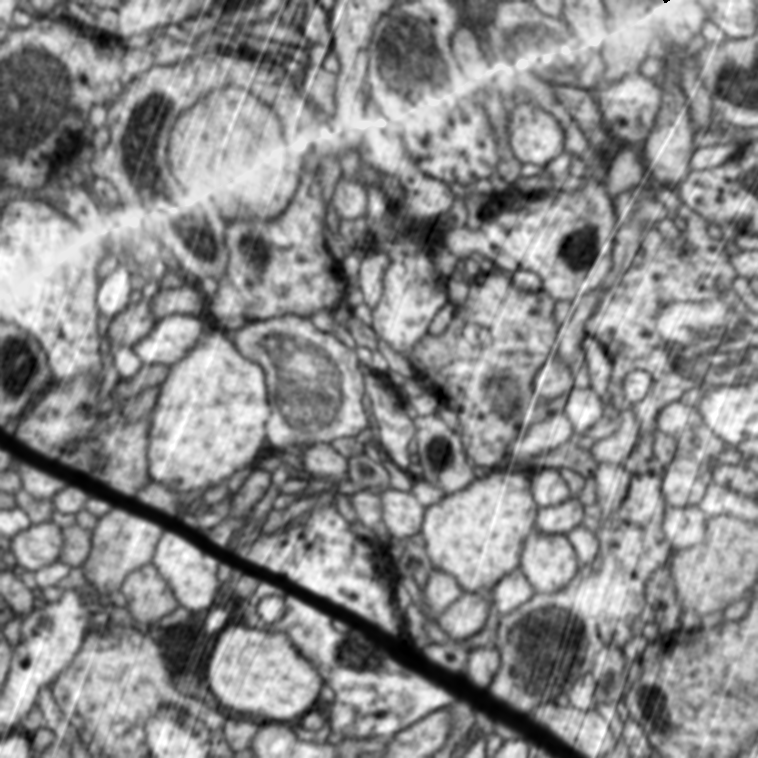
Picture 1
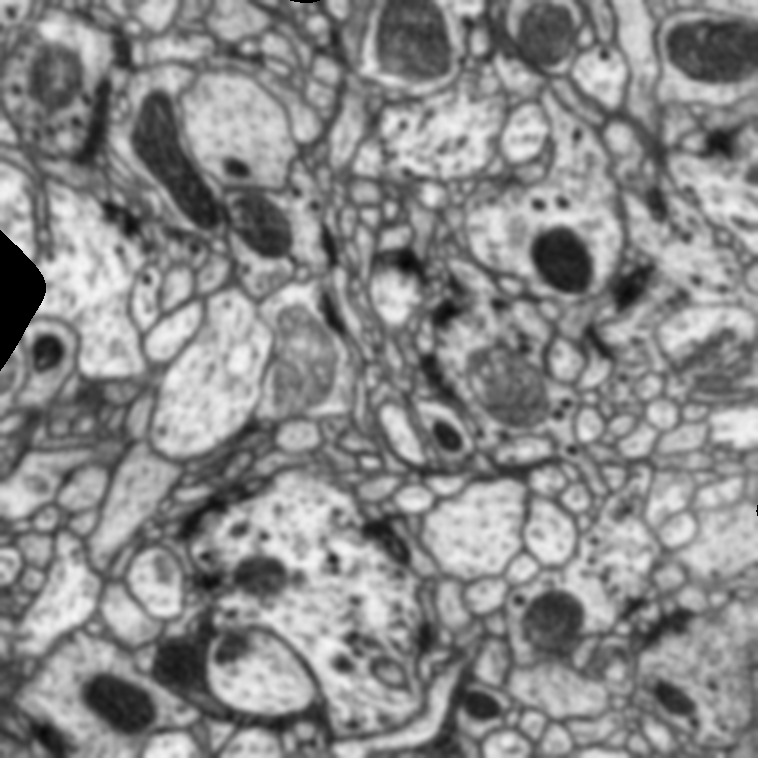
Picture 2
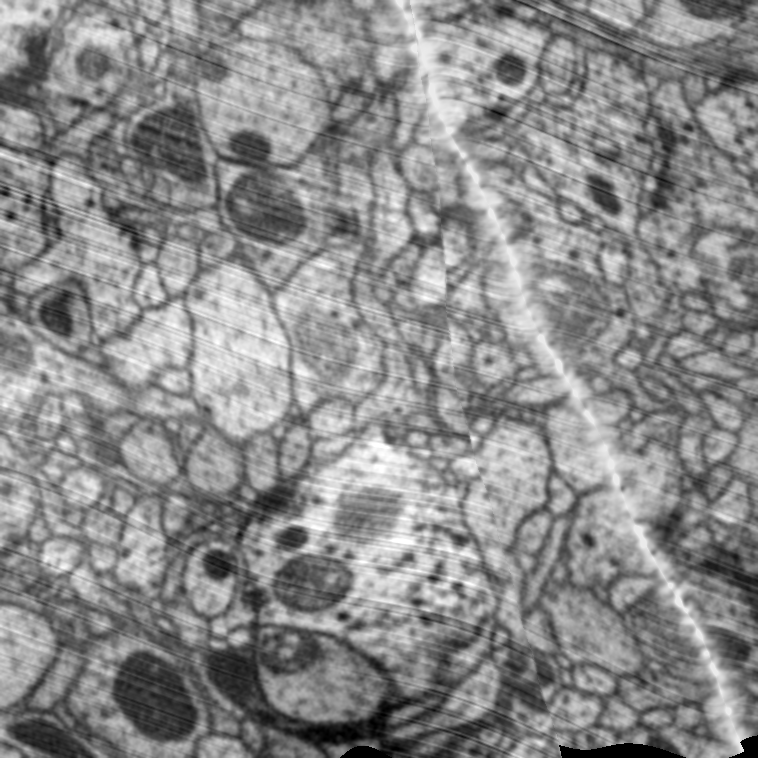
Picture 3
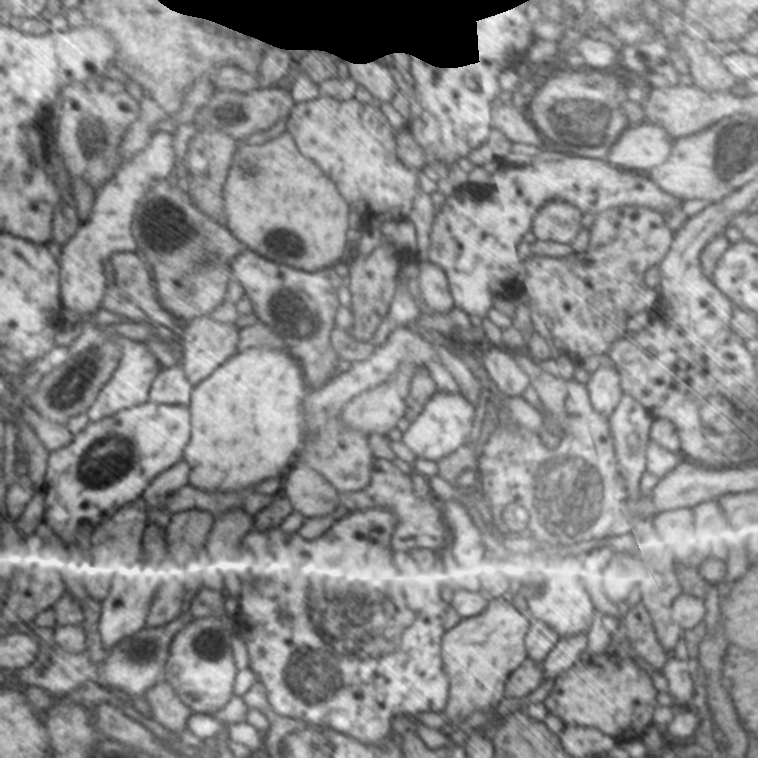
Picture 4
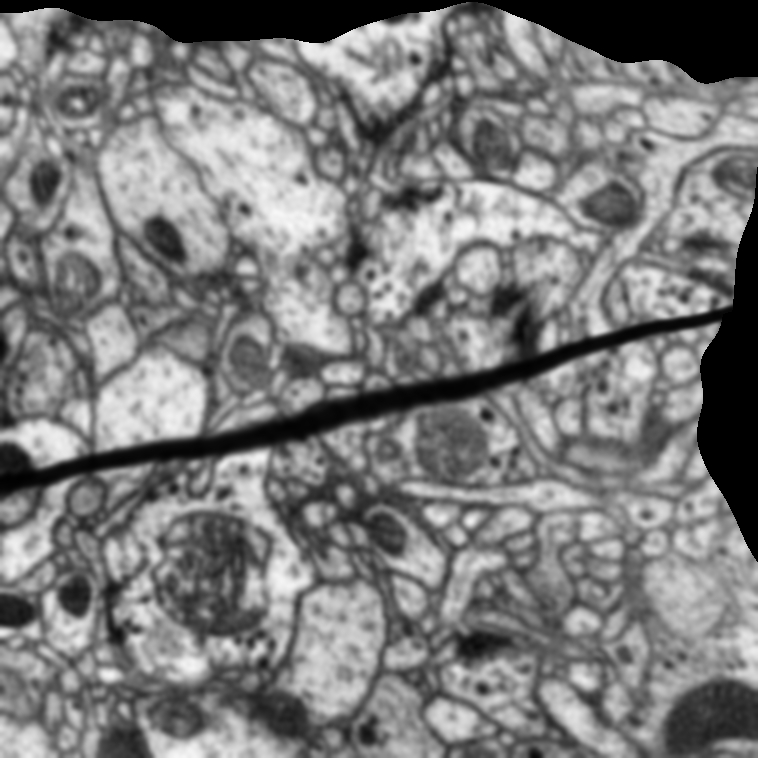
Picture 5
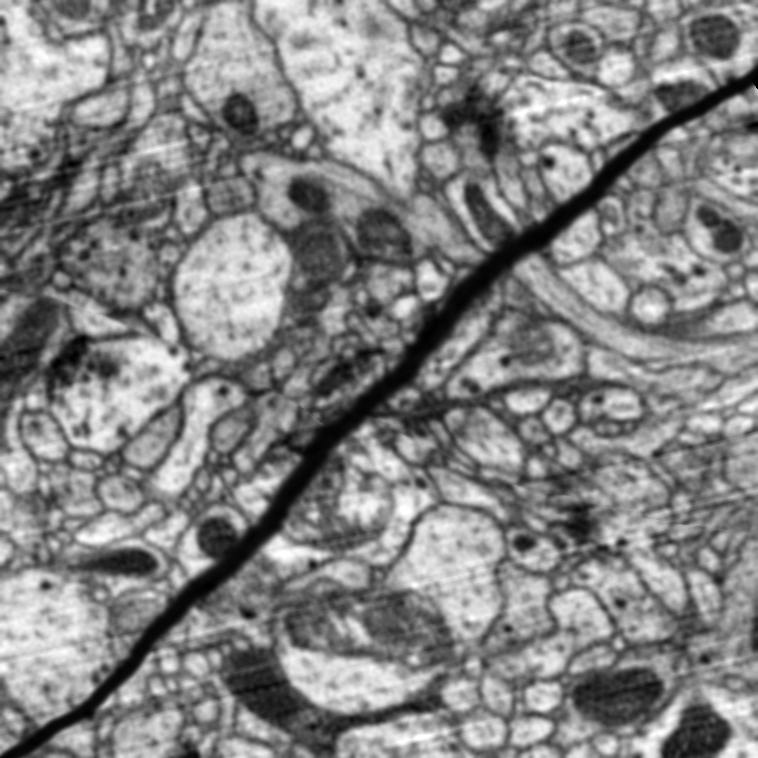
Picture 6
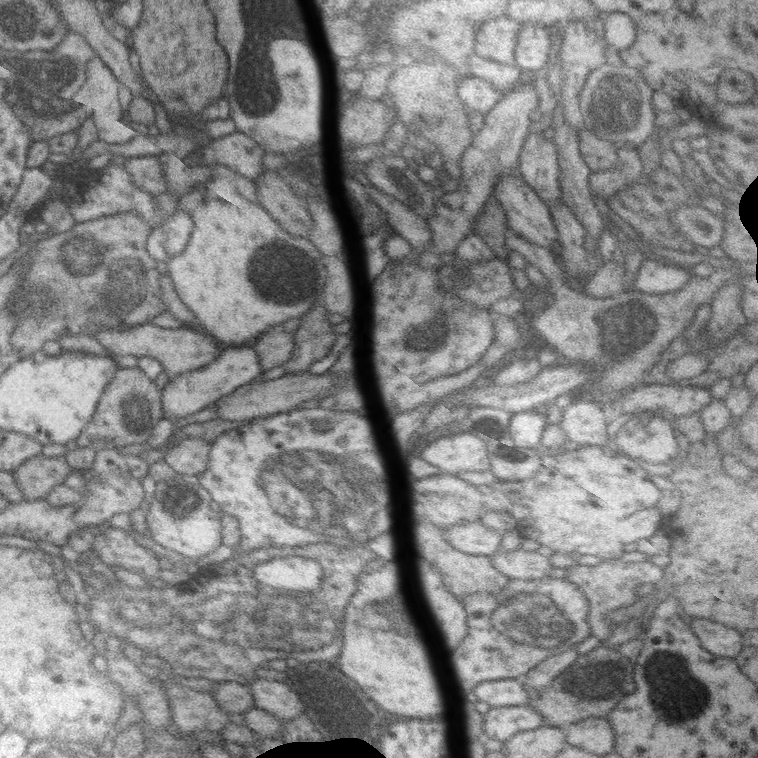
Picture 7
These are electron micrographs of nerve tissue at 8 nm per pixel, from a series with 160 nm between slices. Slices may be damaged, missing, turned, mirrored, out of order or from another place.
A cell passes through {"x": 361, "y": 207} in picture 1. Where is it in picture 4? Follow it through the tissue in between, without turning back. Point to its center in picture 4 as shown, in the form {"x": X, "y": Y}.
{"x": 433, "y": 282}

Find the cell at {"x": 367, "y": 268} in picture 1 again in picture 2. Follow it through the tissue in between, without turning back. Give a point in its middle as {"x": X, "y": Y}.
{"x": 394, "y": 237}

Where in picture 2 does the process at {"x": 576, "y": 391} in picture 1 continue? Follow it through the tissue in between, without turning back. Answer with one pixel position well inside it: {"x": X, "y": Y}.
{"x": 589, "y": 425}

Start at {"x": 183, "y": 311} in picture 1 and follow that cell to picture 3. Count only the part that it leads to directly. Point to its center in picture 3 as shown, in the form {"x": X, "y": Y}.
{"x": 215, "y": 248}

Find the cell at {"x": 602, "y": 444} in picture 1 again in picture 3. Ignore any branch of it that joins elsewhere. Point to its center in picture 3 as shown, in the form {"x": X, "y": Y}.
{"x": 713, "y": 363}

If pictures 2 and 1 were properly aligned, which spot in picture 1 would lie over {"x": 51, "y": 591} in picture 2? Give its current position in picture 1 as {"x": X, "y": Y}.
{"x": 77, "y": 576}

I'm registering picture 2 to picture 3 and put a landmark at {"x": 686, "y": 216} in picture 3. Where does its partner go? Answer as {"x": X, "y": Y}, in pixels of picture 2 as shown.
{"x": 668, "y": 294}

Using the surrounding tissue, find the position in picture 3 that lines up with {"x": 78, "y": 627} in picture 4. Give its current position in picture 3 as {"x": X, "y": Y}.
{"x": 111, "y": 534}

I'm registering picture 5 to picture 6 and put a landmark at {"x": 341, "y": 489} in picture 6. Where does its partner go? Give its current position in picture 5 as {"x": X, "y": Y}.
{"x": 236, "y": 577}

